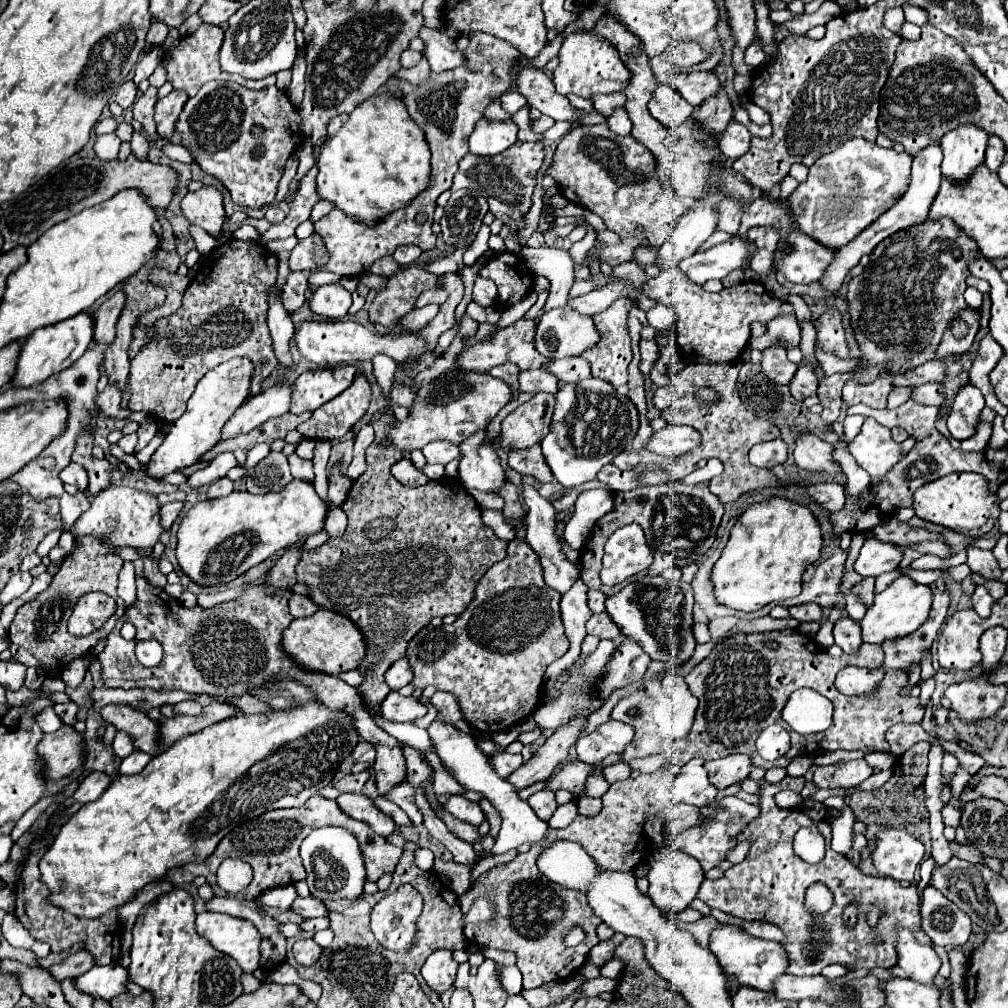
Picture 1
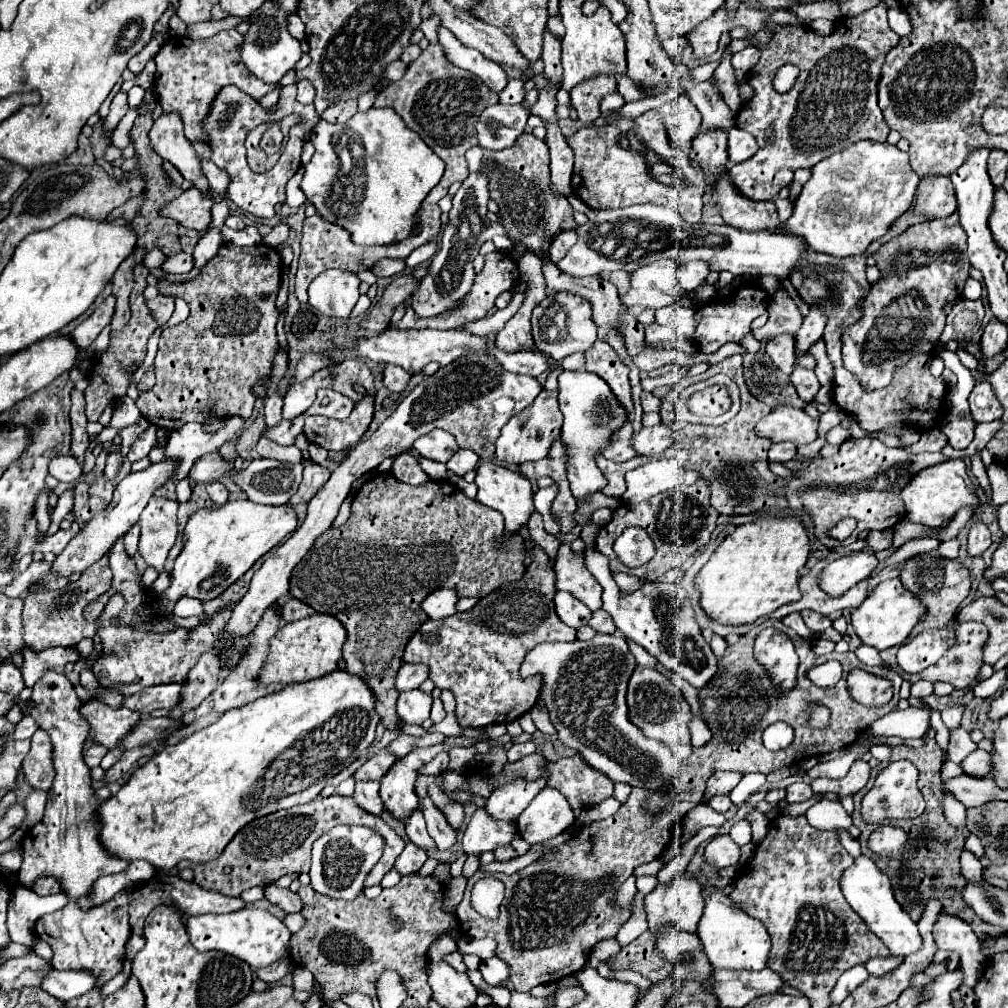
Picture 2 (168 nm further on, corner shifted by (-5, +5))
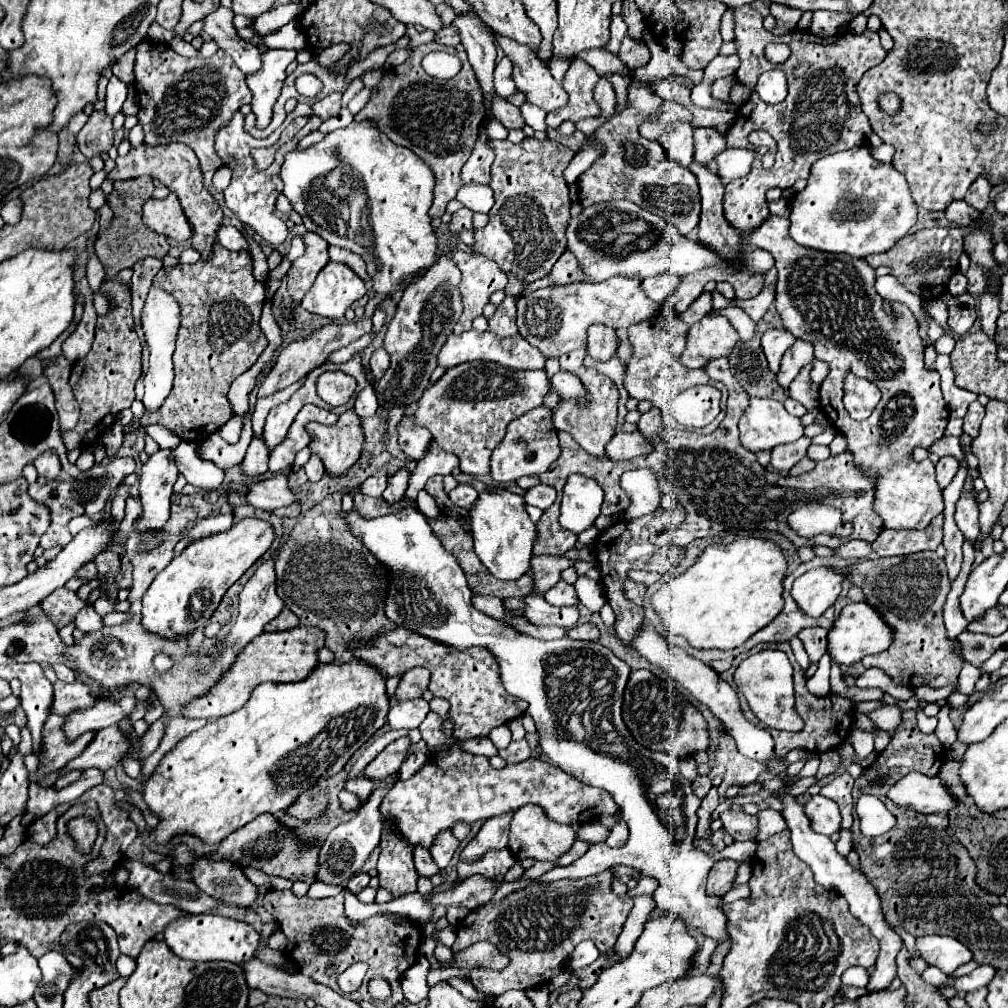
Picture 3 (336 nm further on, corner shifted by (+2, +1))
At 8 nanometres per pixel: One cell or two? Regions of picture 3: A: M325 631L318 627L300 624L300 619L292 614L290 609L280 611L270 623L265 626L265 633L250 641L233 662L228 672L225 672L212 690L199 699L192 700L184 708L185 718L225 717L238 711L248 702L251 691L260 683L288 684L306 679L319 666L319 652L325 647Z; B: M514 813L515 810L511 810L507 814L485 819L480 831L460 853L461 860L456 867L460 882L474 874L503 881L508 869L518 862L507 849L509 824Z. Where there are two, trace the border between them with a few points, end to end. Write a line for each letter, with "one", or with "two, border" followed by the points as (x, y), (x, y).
A: two, border (300, 624), (291, 628), (265, 632)
B: two, border (506, 848), (504, 846), (498, 849), (489, 849), (481, 857), (473, 861), (461, 860)

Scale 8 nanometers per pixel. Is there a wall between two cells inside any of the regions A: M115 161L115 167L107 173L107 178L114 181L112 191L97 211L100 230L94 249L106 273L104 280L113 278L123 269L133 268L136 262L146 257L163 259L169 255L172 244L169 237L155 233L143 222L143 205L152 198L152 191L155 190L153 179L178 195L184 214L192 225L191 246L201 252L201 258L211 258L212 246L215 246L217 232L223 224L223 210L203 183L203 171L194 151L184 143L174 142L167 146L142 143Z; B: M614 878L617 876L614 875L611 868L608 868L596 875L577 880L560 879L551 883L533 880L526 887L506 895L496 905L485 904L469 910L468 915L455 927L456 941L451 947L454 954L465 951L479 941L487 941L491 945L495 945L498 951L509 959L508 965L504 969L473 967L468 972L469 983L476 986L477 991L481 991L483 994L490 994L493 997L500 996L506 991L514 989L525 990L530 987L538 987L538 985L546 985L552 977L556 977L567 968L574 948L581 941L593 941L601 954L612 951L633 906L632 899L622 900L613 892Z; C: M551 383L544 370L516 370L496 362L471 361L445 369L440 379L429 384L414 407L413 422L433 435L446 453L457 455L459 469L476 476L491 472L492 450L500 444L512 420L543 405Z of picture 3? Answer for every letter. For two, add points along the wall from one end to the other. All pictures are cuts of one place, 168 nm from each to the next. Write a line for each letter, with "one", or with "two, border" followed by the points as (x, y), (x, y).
A: two, border (153, 178), (148, 175), (141, 175), (117, 179), (114, 182)
B: one
C: one

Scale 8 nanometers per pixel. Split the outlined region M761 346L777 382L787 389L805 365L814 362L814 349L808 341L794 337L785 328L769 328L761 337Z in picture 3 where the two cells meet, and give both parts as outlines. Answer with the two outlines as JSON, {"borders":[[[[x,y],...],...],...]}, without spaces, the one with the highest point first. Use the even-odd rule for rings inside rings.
{"borders":[[[[769,328],[761,337],[761,346],[772,373],[778,374],[784,353],[796,338],[785,328]]],[[[796,338],[796,342],[785,351],[781,366],[777,374],[777,382],[781,387],[787,389],[798,372],[805,365],[814,362],[814,349],[808,341]]]]}

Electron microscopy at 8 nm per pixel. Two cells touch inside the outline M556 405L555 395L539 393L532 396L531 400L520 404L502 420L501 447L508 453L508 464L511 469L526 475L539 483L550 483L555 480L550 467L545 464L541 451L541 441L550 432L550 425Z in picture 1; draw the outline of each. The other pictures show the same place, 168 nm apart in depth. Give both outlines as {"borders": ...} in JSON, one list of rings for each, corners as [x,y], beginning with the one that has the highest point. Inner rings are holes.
{"borders":[[[[542,392],[510,412],[502,420],[502,449],[525,449],[541,443],[550,432],[555,405],[555,395]]],[[[541,443],[530,445],[525,449],[512,448],[507,451],[508,464],[511,469],[526,475],[539,483],[550,483],[555,480],[550,467],[545,464],[541,451]]]]}

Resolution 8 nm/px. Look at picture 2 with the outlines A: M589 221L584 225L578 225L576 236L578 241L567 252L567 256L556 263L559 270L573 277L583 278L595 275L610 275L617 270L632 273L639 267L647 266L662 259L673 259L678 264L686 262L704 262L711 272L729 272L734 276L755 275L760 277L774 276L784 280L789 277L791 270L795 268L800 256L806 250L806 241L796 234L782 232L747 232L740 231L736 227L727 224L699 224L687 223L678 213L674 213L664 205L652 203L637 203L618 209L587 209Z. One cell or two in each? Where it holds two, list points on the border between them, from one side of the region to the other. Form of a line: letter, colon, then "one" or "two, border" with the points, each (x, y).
A: one

